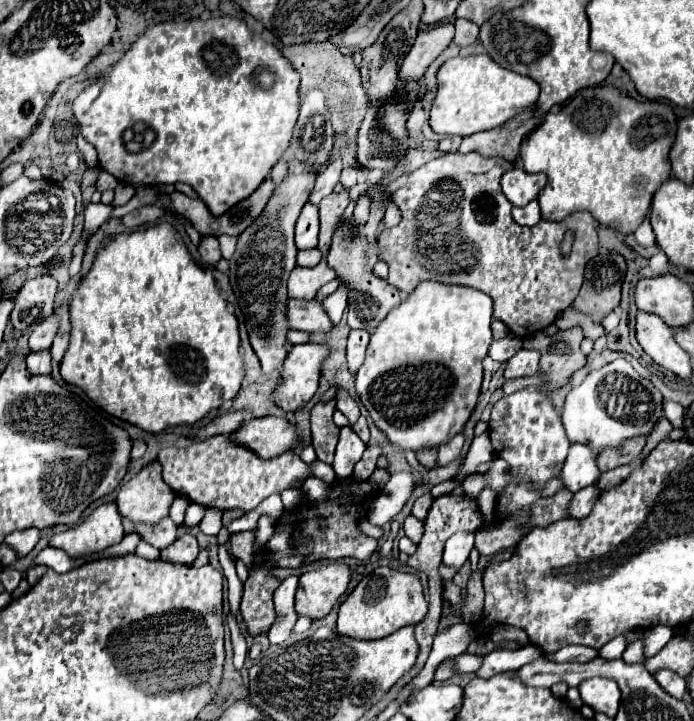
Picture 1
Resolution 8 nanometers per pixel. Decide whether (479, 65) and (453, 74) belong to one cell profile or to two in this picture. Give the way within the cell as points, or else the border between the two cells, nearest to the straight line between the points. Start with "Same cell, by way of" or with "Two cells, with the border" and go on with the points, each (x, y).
Same cell, by way of (466, 70)

